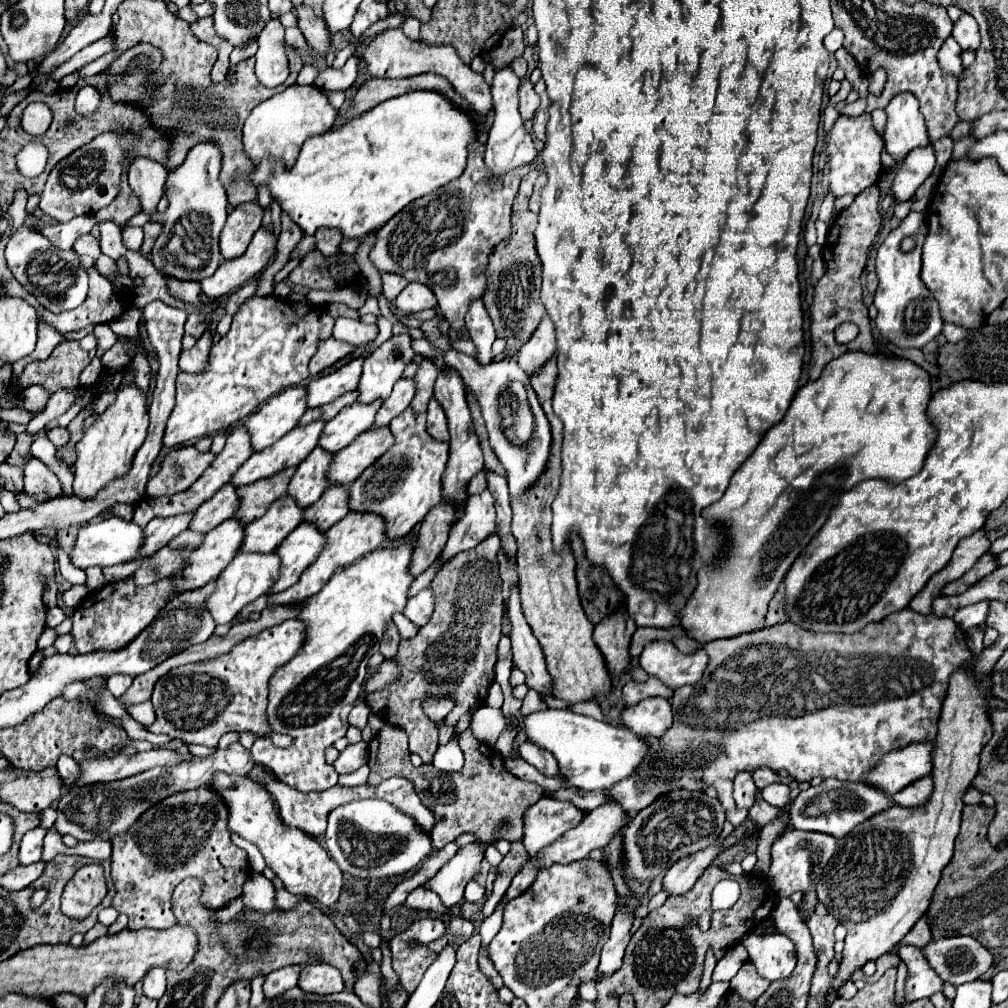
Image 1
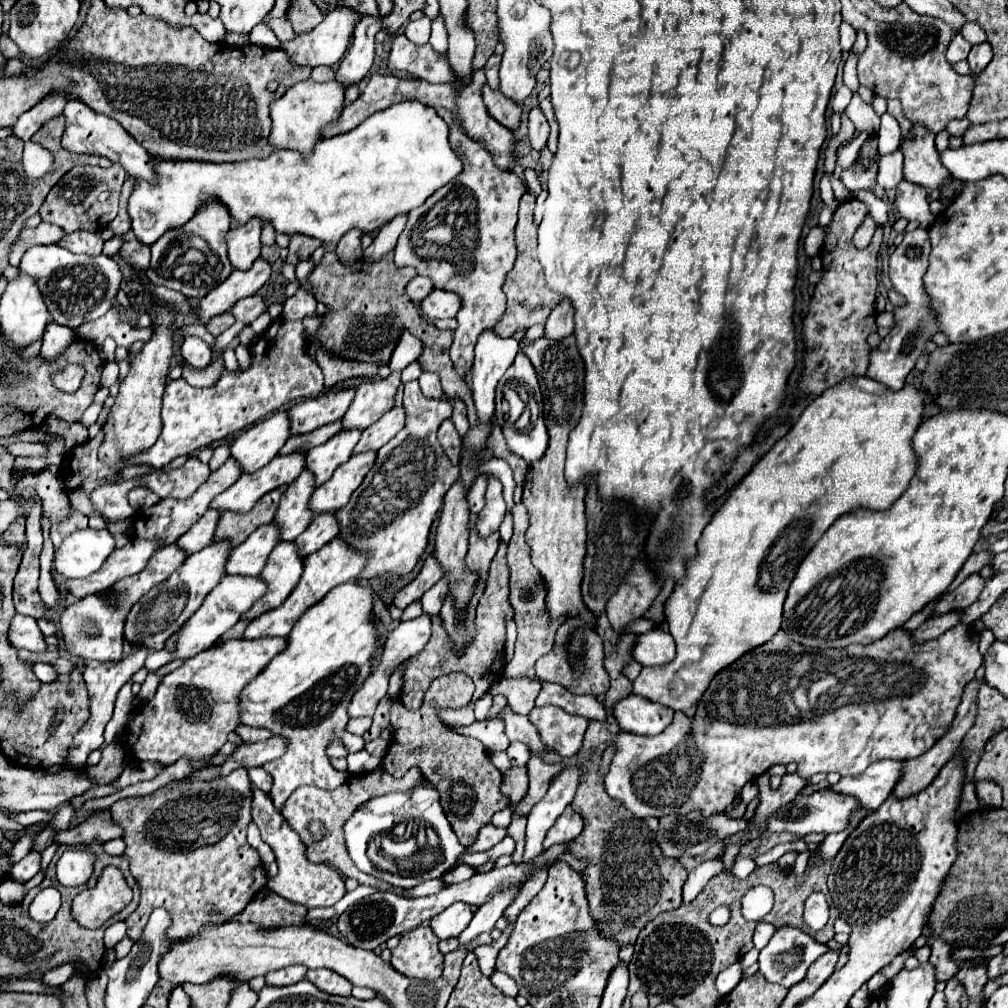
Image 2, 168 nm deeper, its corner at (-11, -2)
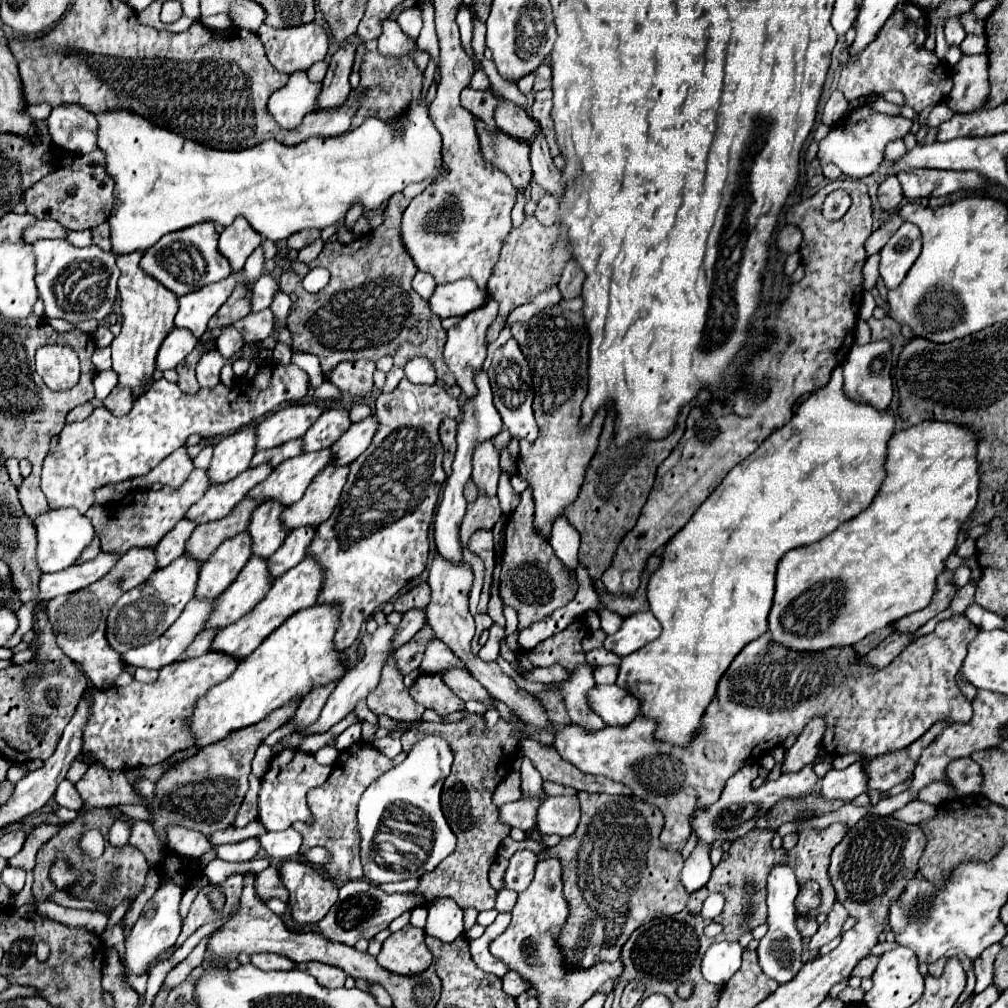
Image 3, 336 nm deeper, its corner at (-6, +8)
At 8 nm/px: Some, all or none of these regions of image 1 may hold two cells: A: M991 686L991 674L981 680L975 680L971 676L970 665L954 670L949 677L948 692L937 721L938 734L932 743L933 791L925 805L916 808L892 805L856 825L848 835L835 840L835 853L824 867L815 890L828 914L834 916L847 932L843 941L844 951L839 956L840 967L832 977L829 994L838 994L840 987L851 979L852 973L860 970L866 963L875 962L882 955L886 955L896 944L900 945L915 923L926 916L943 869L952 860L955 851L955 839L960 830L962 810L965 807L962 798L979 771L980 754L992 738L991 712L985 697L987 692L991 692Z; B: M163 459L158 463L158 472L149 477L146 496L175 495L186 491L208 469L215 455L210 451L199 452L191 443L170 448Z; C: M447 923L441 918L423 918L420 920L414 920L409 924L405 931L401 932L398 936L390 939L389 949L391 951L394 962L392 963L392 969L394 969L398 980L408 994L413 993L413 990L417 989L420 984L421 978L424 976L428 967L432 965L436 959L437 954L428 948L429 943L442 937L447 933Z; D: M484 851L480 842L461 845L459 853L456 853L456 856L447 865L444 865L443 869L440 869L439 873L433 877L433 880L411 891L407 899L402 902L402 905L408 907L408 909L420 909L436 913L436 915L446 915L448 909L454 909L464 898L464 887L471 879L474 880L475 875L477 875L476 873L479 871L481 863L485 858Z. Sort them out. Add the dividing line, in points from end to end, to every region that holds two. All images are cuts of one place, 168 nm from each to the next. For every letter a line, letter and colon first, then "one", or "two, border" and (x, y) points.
A: one
B: one
C: one
D: two, border (423, 886), (430, 888), (447, 909)

